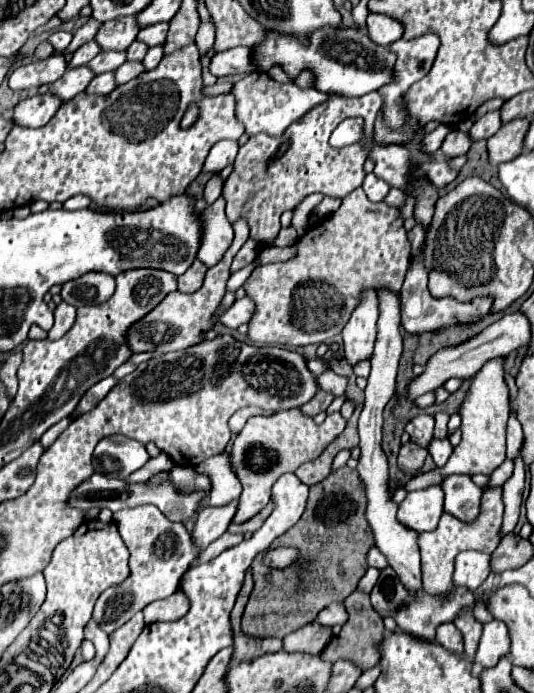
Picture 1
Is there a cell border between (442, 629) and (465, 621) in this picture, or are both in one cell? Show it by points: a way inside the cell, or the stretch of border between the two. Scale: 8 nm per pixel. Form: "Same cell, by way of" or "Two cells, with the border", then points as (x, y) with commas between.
Two cells, with the border (453, 623), (457, 627), (457, 630), (459, 630), (459, 632), (461, 632), (462, 634), (464, 642), (464, 655)

